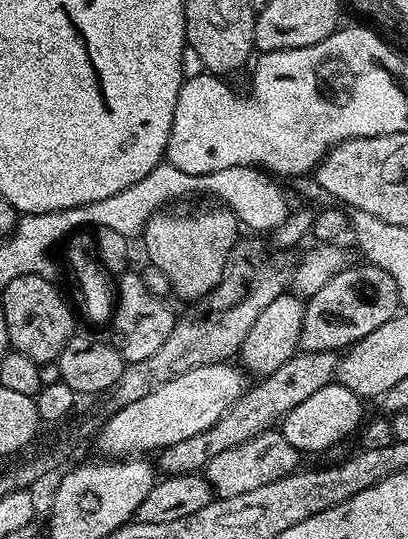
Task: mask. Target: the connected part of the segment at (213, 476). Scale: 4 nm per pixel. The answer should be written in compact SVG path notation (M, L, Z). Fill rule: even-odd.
M269 430L250 438L250 442L242 442L242 446L234 446L234 450L222 450L215 458L210 458L208 467L202 475L219 498L235 498L238 494L247 494L249 490L258 490L258 486L266 486L278 478L288 475L302 460L301 453L296 451L279 430Z

